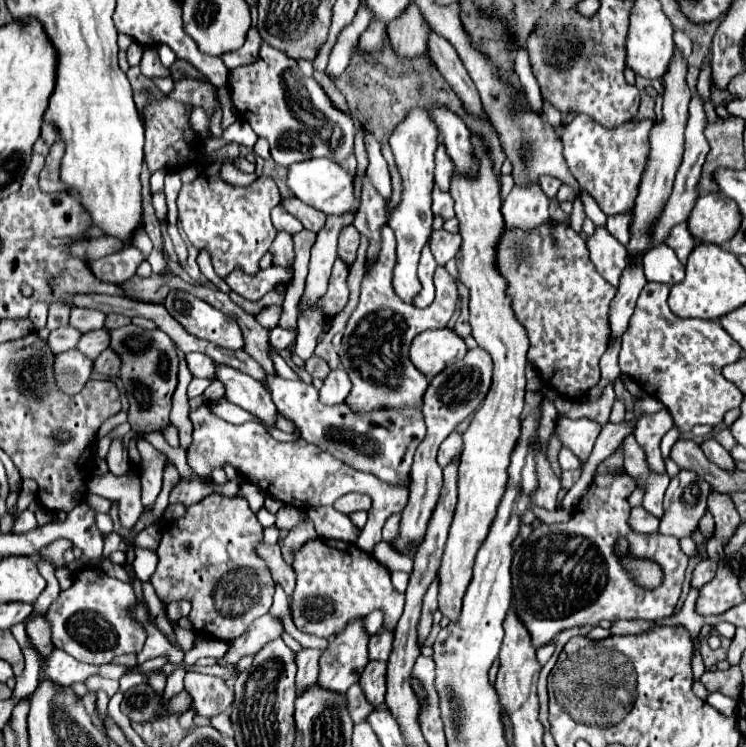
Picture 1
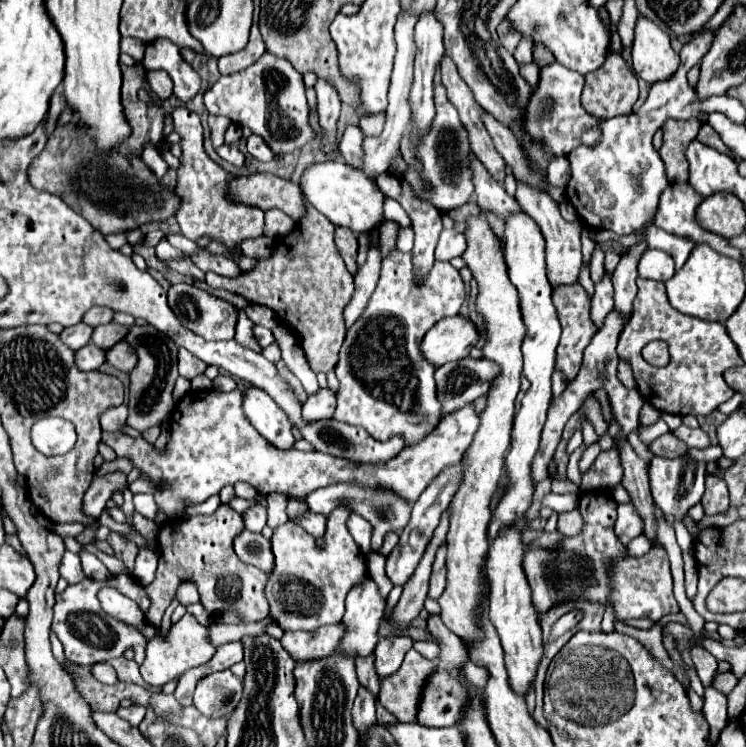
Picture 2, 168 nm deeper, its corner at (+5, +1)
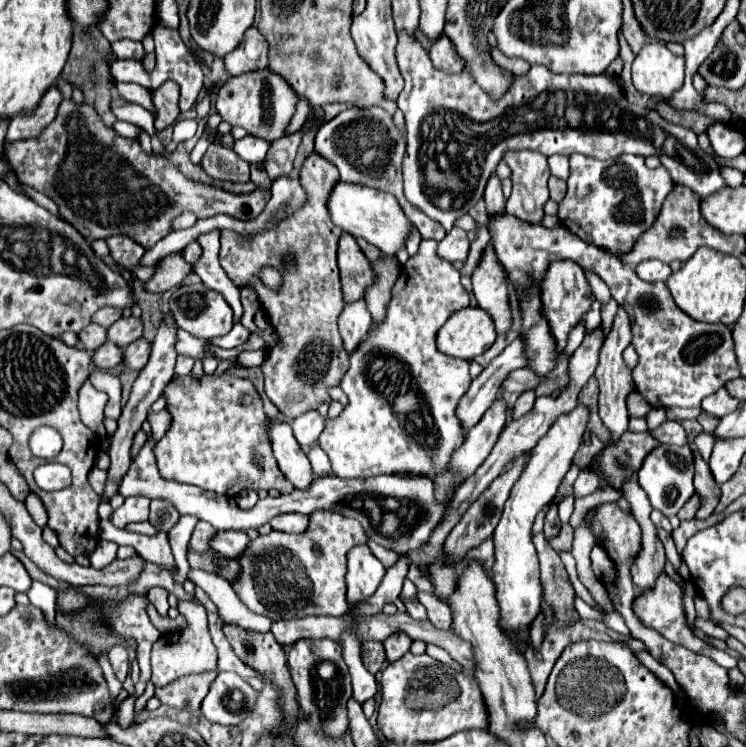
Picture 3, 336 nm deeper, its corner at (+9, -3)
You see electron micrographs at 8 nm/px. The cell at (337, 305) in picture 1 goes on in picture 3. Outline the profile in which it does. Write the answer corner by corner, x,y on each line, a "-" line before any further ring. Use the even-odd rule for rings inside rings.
312,154
300,172
300,182
308,192
304,208
278,222
272,230
264,230
254,236
222,230
220,238
222,268
240,288
246,284
256,284
260,304
270,316
268,322
278,336
276,346
266,350
268,356
260,368
266,396
290,420
302,416
304,412
316,410
320,404
330,404
332,398
328,390
332,386
340,386
340,380
348,370
348,352
342,348
342,338
338,332
338,316
344,304
336,250
342,228
330,220
328,212
328,198
338,180
338,170
328,160
-
288,252
296,258
296,266
292,270
282,266
282,256
-
262,266
276,266
282,272
284,284
278,292
260,282
258,272

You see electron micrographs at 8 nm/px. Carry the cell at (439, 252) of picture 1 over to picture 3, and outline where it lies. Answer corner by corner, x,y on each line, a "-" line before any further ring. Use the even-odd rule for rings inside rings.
452,228
446,238
438,244
438,254
450,262
466,262
470,250
470,240
462,228

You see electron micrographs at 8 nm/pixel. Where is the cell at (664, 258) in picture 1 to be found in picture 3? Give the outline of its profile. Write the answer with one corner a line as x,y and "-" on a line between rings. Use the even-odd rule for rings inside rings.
646,260
636,266
636,274
646,282
658,282
658,280
666,282
668,276
672,274
672,270
668,264
660,262
660,260

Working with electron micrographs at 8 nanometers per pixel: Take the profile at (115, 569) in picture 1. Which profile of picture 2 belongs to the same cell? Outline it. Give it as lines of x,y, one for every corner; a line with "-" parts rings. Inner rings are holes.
104,588
98,594
98,600
100,600
104,612
108,612
116,620
122,620
122,622
138,628
144,634
144,638
150,640
156,636
158,630
144,620
144,612
140,610
140,606
134,600
126,598
124,594
116,592
114,588

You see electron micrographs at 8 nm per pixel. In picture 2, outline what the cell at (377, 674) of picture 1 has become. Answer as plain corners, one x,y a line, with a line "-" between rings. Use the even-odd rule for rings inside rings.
392,636
392,638
382,638
378,642
378,648
374,652
376,660
374,660
374,668
378,678
386,678
392,676
394,672
398,672
404,654
412,648
412,638
408,636

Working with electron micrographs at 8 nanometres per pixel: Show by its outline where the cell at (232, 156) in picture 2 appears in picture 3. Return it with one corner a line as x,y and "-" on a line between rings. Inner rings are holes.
216,142
208,146
202,158
202,168
214,180
230,180
230,182
250,180
250,164
244,162
232,148
224,148

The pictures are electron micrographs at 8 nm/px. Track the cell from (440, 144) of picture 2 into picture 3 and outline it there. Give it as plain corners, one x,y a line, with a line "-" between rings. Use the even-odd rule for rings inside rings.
406,30
398,32
398,66
404,76
404,90
398,96
398,108
404,112
406,118
406,138
408,138
408,150
404,156
404,194
406,198
426,212
426,216
440,222
446,232
452,230
454,222
468,214
468,210
484,196
484,188
492,172
496,170
502,156
510,150
538,150
546,156
552,154
584,154
594,156
600,160
608,160
622,154
636,154
636,156
656,156
660,163
672,176
674,184
686,184
702,198
718,192
720,188
726,188
726,182
722,180
718,172
718,164
712,156
708,156
700,146
696,148
696,134
690,128
672,124
664,120
656,110
640,108
636,104
630,104
622,92
622,88
606,74
600,76
570,76
570,74
552,74
548,68
532,66
522,76
512,76
510,90
498,98
492,100
486,90
480,88
480,84
472,78
468,70
462,70
460,74
446,74
438,72
422,44
410,36
-
624,114
632,114
634,134
626,130
624,126

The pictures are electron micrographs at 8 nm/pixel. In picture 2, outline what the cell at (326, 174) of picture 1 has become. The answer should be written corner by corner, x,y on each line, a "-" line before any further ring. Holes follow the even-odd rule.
312,162
304,168
300,176
300,188
306,200
322,212
334,226
346,226
356,234
366,234
370,228
376,228
384,222
382,200
384,194
362,176
362,170
352,168
344,162

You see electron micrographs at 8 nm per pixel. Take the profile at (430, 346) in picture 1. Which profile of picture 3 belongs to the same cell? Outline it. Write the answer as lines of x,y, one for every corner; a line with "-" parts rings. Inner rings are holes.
478,306
454,312
440,328
436,344
438,350
454,358
472,360
484,354
496,340
496,330
490,314

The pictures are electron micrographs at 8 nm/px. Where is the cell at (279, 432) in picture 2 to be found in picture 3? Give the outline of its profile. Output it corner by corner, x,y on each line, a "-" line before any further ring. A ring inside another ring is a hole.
268,420
268,432
272,438
274,456
284,476
290,480
294,488
308,488
314,480
314,472
308,456
302,452
302,448
298,448
298,442
294,440
292,428
286,422

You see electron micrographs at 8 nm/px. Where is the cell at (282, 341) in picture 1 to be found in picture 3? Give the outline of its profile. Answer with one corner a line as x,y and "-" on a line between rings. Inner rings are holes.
236,322
234,328
232,328
226,336
210,338
208,342
210,342
210,344
216,344
216,346
220,346
220,348
236,348
236,346
244,344
246,340
248,340
248,330
246,330
240,322

